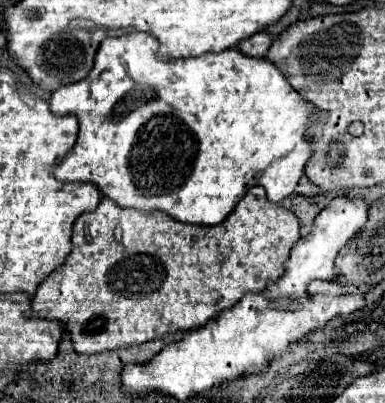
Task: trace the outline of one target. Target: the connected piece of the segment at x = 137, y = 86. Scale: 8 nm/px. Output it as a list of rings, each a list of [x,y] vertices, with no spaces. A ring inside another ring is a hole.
[[[131,32],[131,34],[119,36],[119,38],[101,40],[91,72],[83,80],[65,84],[59,90],[55,90],[49,100],[49,106],[51,106],[53,114],[59,114],[59,116],[75,114],[79,120],[77,144],[67,154],[67,158],[63,158],[63,162],[57,166],[57,170],[55,170],[57,178],[61,178],[63,182],[93,182],[103,192],[103,196],[115,200],[123,208],[135,208],[135,210],[143,210],[143,212],[163,210],[169,216],[173,216],[175,220],[181,220],[187,224],[205,224],[205,226],[223,222],[227,218],[227,214],[243,198],[243,194],[255,184],[259,184],[267,190],[267,198],[271,202],[281,202],[285,196],[293,194],[299,184],[299,178],[303,176],[305,162],[311,158],[311,152],[313,152],[313,138],[307,134],[307,130],[315,122],[327,120],[327,114],[323,110],[317,110],[313,102],[307,102],[301,94],[297,94],[293,90],[293,86],[289,84],[287,76],[267,58],[251,58],[237,48],[227,48],[219,54],[201,54],[195,58],[167,60],[167,58],[159,56],[157,38],[153,38],[147,32]]]

